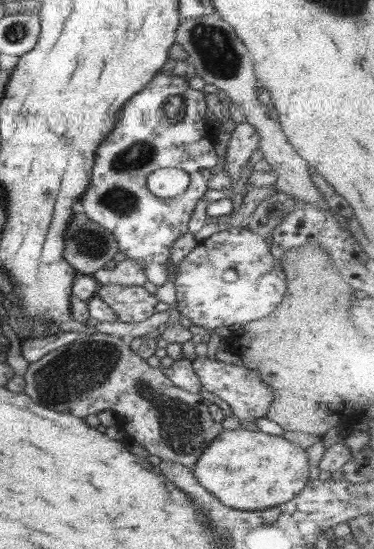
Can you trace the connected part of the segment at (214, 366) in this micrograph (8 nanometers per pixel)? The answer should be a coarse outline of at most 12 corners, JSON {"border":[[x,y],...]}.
{"border":[[207,356],[192,366],[202,389],[238,421],[266,416],[273,392],[259,372]]}

